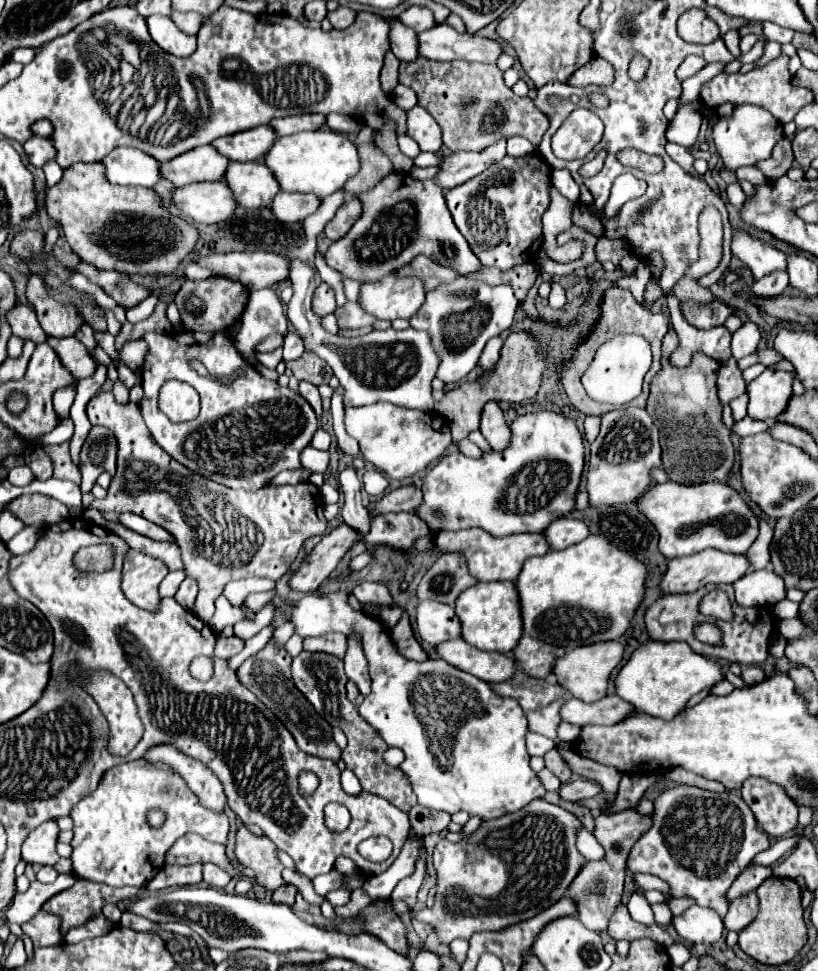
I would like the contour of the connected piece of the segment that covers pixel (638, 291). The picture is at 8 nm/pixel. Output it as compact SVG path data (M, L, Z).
M642 261L637 266L633 276L624 277L617 280L615 282L615 286L630 290L636 301L641 303L644 300L644 290L646 284L651 276L652 274L647 262Z

